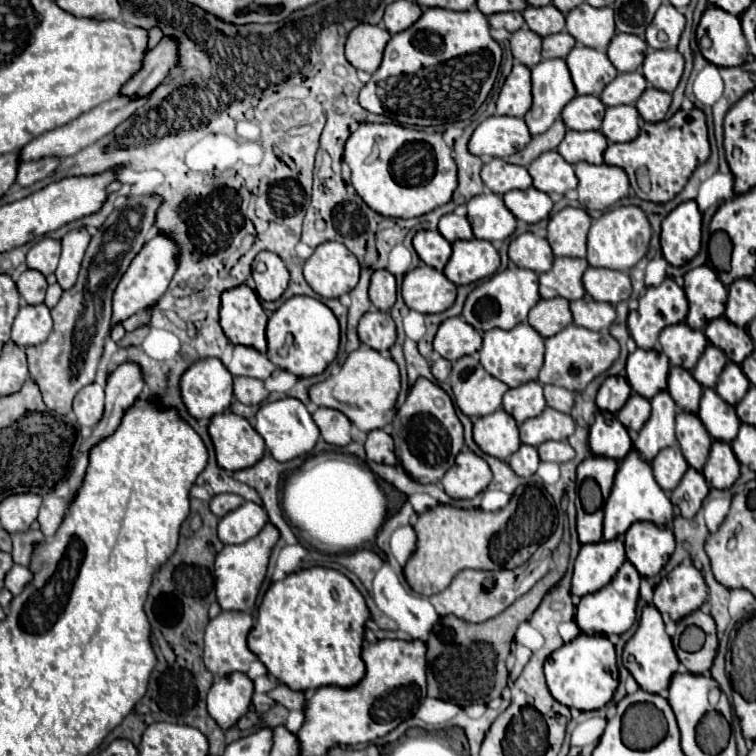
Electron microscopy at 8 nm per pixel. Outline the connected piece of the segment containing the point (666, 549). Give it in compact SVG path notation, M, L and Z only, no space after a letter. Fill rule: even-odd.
M651 521L633 523L623 535L627 559L643 577L657 575L675 549L673 531Z

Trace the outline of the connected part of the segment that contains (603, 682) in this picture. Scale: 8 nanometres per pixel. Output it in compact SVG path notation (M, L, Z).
M579 633L571 643L565 643L545 661L545 677L551 695L573 709L593 711L607 705L617 689L615 647L605 635Z

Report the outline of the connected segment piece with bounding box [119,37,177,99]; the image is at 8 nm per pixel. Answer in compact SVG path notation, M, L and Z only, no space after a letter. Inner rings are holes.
M163 37L161 43L143 57L141 69L121 87L121 95L129 99L147 97L169 73L177 61L177 43L171 37Z

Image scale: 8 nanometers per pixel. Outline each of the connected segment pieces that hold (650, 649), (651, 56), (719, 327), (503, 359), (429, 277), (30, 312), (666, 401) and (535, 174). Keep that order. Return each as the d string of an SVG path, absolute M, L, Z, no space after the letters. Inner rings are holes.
M645 605L643 607L639 627L637 627L635 635L625 643L623 665L629 669L631 675L635 675L635 681L639 683L641 689L645 689L649 693L657 693L657 695L665 695L667 693L671 675L679 667L679 659L675 655L671 637L665 631L665 623L663 623L663 617L657 611L657 607L653 607L653 605Z
M677 49L647 51L643 61L643 77L661 91L673 93L683 73L683 55Z
M725 317L713 319L705 327L705 335L715 347L725 351L727 359L733 363L741 363L755 349L755 343L749 333L745 333L745 327L733 325Z
M521 323L509 331L491 329L483 335L483 347L479 351L479 357L481 365L489 375L515 389L523 383L537 381L539 369L543 365L543 337L529 323Z
M421 265L409 271L401 285L403 301L409 309L427 313L443 313L455 301L457 287L437 269Z
M23 305L15 317L11 341L21 349L35 347L45 343L51 329L53 321L47 305L35 305L35 307Z
M667 391L657 393L657 397L651 399L651 417L639 431L639 439L633 443L633 447L641 453L645 461L651 461L661 449L671 447L677 443L675 437L675 415L677 405L673 397L669 397Z
M549 151L537 157L529 165L529 175L533 177L533 187L543 193L559 193L563 195L569 189L577 187L577 177L573 165L569 165L559 153Z

